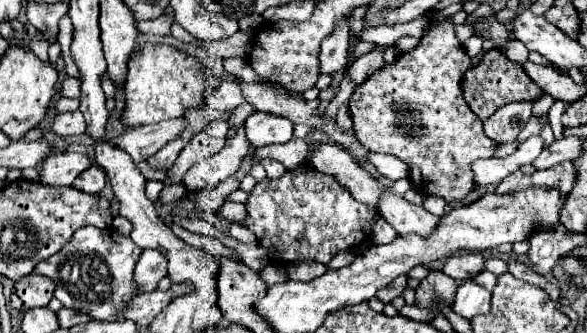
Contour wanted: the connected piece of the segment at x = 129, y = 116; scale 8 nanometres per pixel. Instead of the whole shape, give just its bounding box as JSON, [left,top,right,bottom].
[120,44,218,128]

